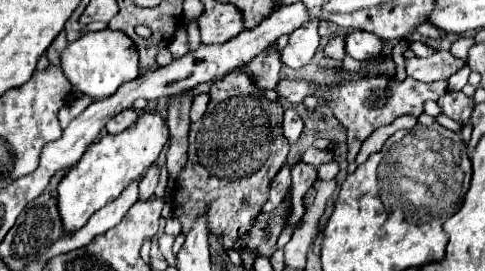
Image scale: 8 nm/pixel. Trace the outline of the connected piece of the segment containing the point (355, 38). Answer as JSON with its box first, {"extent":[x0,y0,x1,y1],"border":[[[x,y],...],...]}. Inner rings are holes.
{"extent":[346,30,386,60],"border":[[[354,30],[354,32],[346,34],[346,54],[352,56],[354,60],[376,58],[384,46],[386,46],[386,42],[382,38],[378,38],[372,32],[366,32],[366,30]]]}

